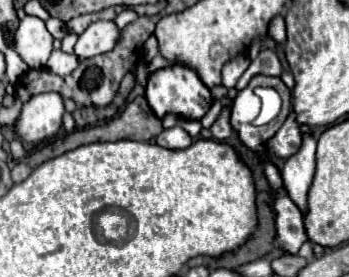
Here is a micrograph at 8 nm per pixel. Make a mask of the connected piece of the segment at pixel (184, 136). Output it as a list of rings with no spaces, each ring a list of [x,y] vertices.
[[[173,126],[173,128],[169,128],[169,130],[163,130],[163,132],[155,138],[155,142],[157,142],[159,146],[163,146],[163,148],[175,150],[175,148],[187,148],[187,146],[191,146],[193,138],[191,138],[181,126]]]

